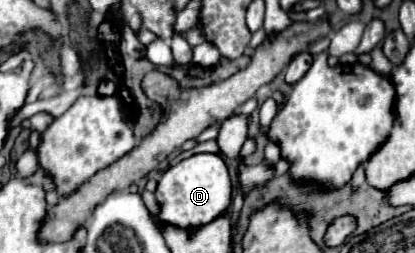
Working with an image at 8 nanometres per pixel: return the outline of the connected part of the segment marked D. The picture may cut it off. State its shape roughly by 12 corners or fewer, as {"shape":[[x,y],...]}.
{"shape":[[195,153],[157,185],[159,221],[197,227],[231,203],[217,153]]}

